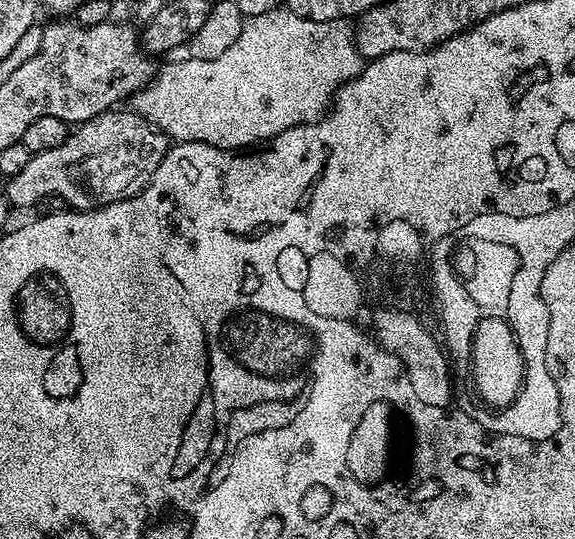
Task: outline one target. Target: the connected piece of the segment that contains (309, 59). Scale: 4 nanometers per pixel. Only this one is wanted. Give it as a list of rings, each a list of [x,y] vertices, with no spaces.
[[[283,6],[270,10],[266,14],[247,17],[241,28],[241,33],[238,34],[238,40],[228,50],[223,51],[218,58],[210,58],[209,60],[183,59],[178,61],[177,64],[168,64],[165,68],[161,67],[149,84],[141,92],[137,92],[135,96],[131,97],[130,108],[131,111],[137,112],[142,118],[146,118],[146,122],[150,122],[155,128],[171,137],[173,141],[202,142],[212,150],[216,150],[216,148],[248,150],[261,142],[274,139],[278,134],[282,134],[282,130],[296,128],[299,124],[310,124],[313,120],[321,119],[324,113],[328,111],[332,97],[336,95],[337,90],[347,80],[352,80],[355,76],[360,75],[362,67],[362,57],[359,50],[356,49],[354,32],[348,20],[327,20],[326,22],[307,20],[298,14],[289,12]]]

